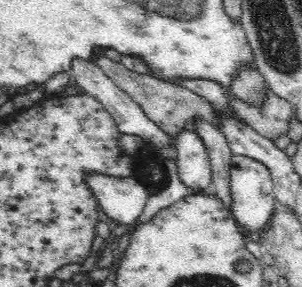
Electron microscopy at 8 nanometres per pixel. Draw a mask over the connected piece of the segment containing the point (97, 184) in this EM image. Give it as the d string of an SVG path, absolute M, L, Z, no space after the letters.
M115 175L88 176L88 186L99 202L100 210L116 223L134 224L146 206L150 196L142 181Z

